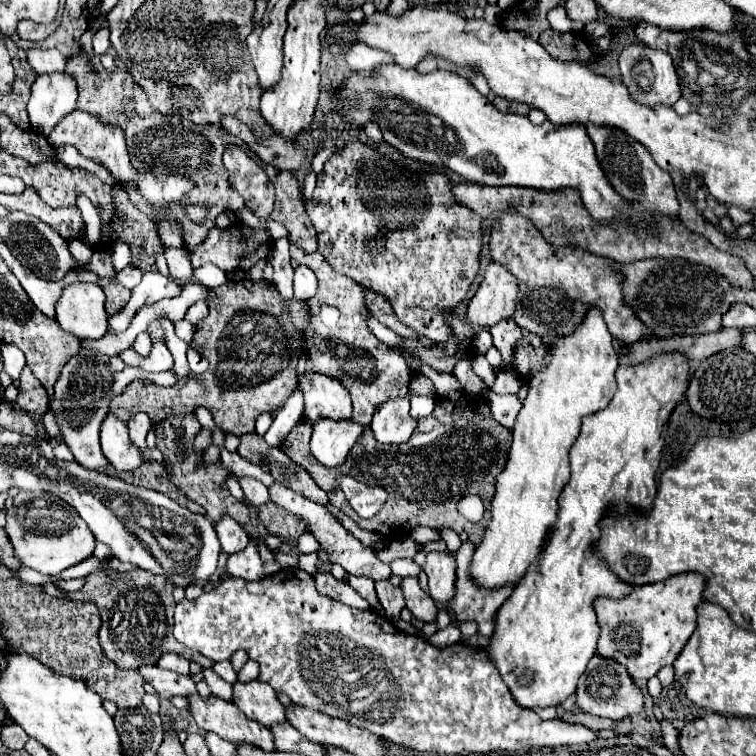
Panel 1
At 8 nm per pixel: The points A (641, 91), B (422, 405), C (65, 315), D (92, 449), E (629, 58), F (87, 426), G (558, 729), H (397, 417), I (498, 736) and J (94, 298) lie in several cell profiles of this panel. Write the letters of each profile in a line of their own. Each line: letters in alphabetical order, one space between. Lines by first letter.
A E
B
C J
D F
G I
H

